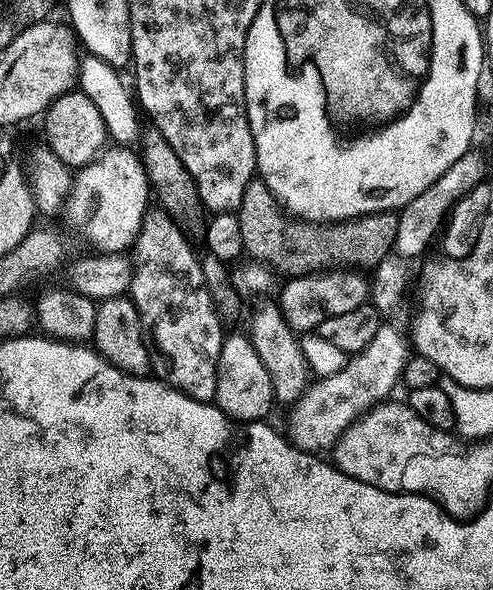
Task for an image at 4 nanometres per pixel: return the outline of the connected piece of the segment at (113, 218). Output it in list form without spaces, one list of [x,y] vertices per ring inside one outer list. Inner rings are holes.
[[[108,146],[99,157],[75,173],[72,197],[66,210],[100,252],[131,249],[150,211],[150,185],[144,162],[126,146]]]

